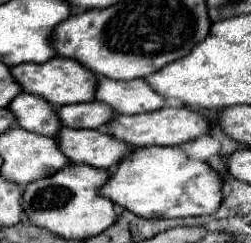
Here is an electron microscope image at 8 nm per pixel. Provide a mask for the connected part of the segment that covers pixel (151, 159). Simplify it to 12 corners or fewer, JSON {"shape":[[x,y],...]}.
{"shape":[[139,147],[101,195],[139,217],[215,213],[219,173]]}

